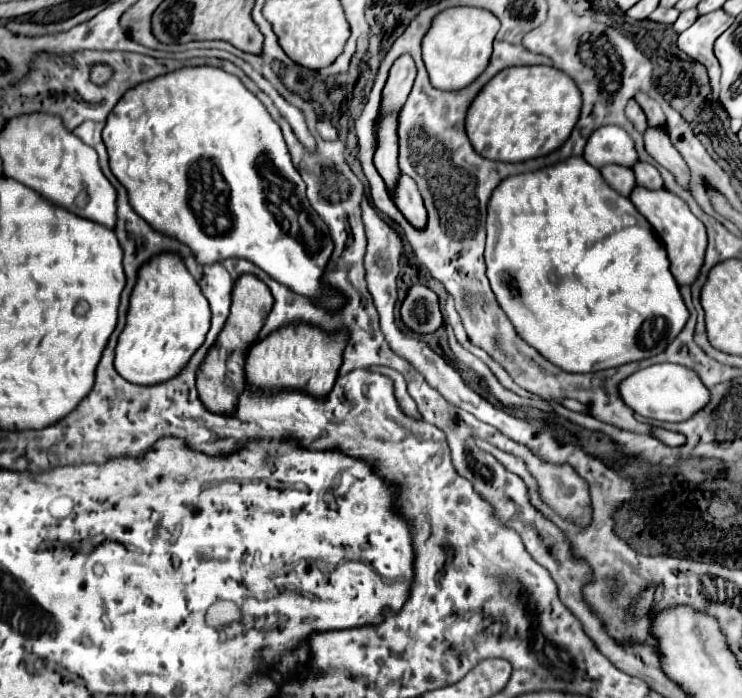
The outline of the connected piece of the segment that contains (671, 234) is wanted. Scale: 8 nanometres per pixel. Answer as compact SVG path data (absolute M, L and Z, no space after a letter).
M637 186L631 192L631 202L649 220L655 234L663 242L671 262L671 274L675 276L677 284L691 286L699 276L705 258L705 248L707 248L707 234L703 222L689 210L689 206L679 196L675 196L669 190L645 190Z

